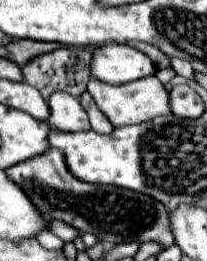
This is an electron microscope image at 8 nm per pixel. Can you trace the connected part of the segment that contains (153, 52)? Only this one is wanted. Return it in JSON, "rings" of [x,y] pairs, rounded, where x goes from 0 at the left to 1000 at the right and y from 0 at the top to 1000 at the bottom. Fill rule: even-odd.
{"rings":[[[628,157],[618,172],[696,199],[729,222],[749,253],[758,245],[768,261],[807,261],[826,253],[821,234],[802,218],[802,211],[778,203],[778,195],[768,195],[754,180],[734,172],[667,157]]]}

